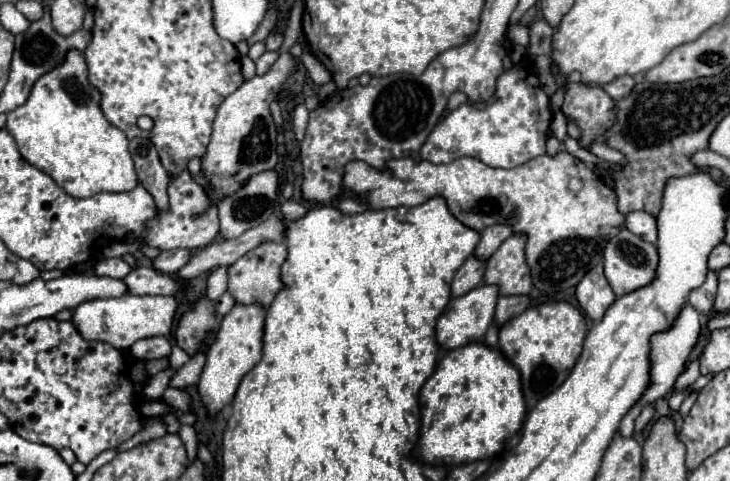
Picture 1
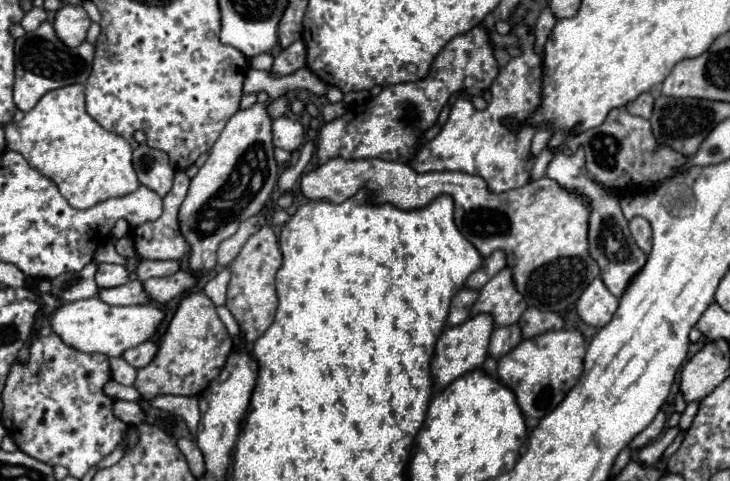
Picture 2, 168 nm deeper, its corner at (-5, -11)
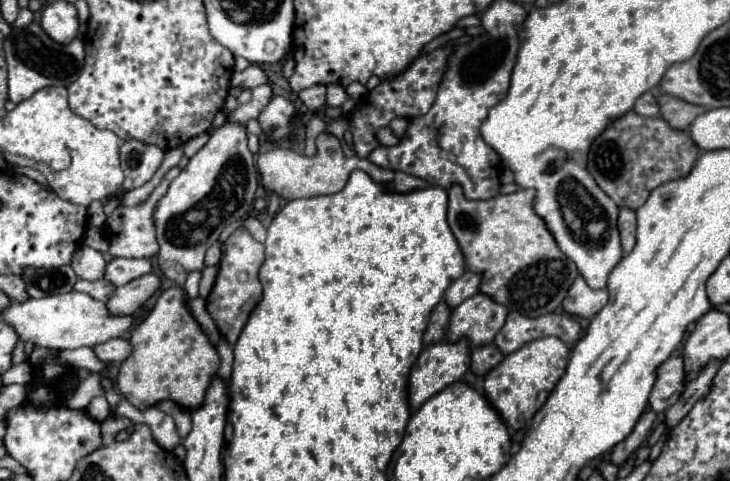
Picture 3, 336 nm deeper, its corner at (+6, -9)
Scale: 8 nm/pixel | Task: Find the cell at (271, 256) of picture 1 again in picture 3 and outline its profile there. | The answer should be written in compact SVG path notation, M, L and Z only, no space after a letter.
M245 227L235 229L235 233L225 241L225 255L219 265L219 275L213 291L207 297L207 311L215 319L229 345L235 345L245 321L249 319L249 313L257 307L257 301L261 301L261 283L257 281L261 261L265 261L265 245L255 241Z

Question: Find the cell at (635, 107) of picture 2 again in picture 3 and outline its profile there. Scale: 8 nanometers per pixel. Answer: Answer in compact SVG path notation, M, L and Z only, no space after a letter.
M643 93L637 101L635 101L635 107L633 107L635 113L643 115L643 117L655 117L659 113L659 105L655 101L655 97L651 93Z

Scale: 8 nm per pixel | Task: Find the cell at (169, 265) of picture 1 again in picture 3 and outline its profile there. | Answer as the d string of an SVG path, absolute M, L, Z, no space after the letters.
M113 259L111 263L107 263L105 279L119 287L151 271L153 271L153 265L149 259Z

